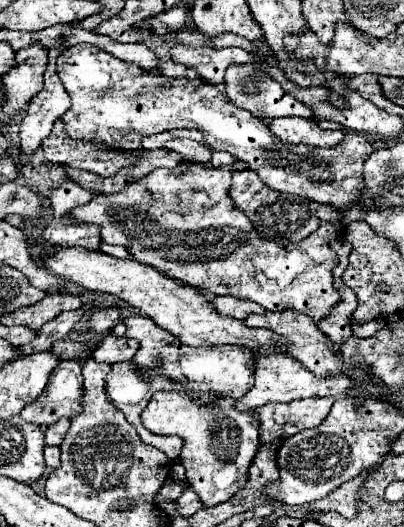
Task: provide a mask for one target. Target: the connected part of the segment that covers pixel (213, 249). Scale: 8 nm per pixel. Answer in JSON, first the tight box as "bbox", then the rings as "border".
{"bbox":[72,159,346,321],"border":[[[236,159],[236,161],[234,161],[232,165],[228,165],[228,167],[218,167],[218,169],[204,169],[204,167],[198,165],[198,163],[180,163],[180,165],[174,167],[174,169],[156,169],[156,171],[152,171],[152,175],[146,175],[144,179],[140,179],[140,181],[136,181],[136,183],[124,187],[122,191],[118,191],[118,193],[114,193],[114,195],[96,195],[90,203],[86,203],[86,205],[82,205],[82,207],[76,207],[76,209],[72,211],[72,215],[74,215],[76,219],[84,221],[84,223],[96,223],[96,225],[100,225],[100,227],[102,227],[102,241],[104,241],[104,243],[126,247],[128,253],[130,253],[136,261],[146,263],[146,265],[152,265],[152,267],[156,267],[158,271],[162,271],[164,275],[168,275],[168,277],[172,277],[172,279],[176,279],[176,281],[180,281],[180,283],[186,283],[186,285],[190,285],[190,287],[196,287],[196,289],[202,289],[202,291],[210,291],[210,293],[216,293],[216,295],[236,295],[236,297],[240,297],[240,299],[250,299],[250,301],[260,303],[260,305],[266,307],[266,309],[296,309],[296,311],[300,311],[300,313],[312,317],[314,321],[320,321],[324,319],[324,317],[328,317],[328,315],[330,315],[330,309],[336,307],[336,305],[342,301],[342,299],[340,299],[340,293],[338,293],[338,291],[334,289],[334,285],[332,285],[332,269],[338,265],[338,255],[330,249],[330,243],[332,243],[332,241],[342,239],[342,237],[346,235],[346,227],[340,223],[340,219],[342,219],[340,211],[338,211],[334,205],[332,205],[332,207],[330,207],[330,205],[320,207],[320,209],[316,211],[316,217],[320,219],[320,227],[318,227],[310,237],[306,237],[306,239],[302,239],[302,241],[298,241],[298,243],[266,241],[266,239],[262,239],[262,235],[254,229],[252,221],[250,221],[240,209],[236,209],[234,201],[232,201],[230,195],[228,195],[230,181],[232,181],[232,173],[234,173],[234,171],[242,171],[242,169],[248,169],[248,163],[244,163],[244,161],[240,161],[240,159]]]}

